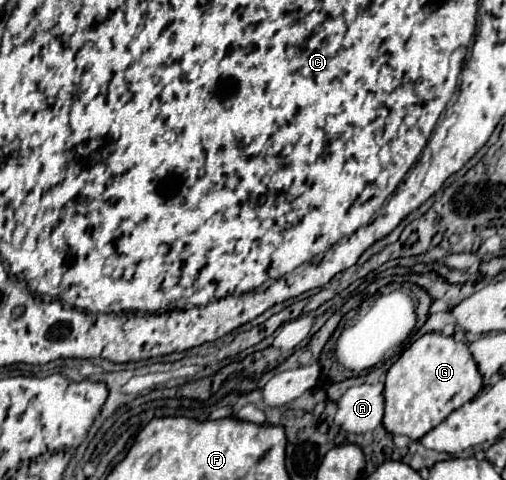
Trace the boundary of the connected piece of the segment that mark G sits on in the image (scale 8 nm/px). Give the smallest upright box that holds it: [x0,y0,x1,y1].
[383,334,483,440]

